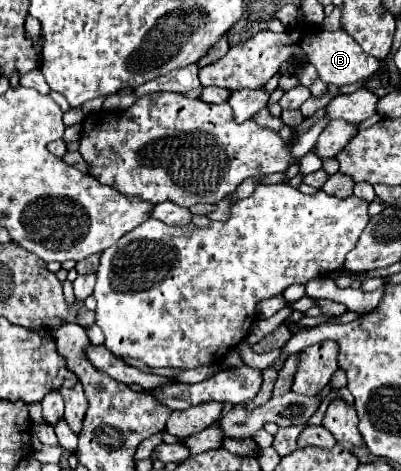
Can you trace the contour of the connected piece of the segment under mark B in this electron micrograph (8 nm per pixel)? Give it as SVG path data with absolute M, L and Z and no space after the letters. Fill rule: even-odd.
M296 27L288 29L284 33L272 33L272 31L260 31L256 37L250 37L248 41L234 45L228 49L228 53L212 63L200 69L198 77L200 83L214 85L214 87L224 87L228 91L238 91L238 89L260 89L266 85L266 81L278 73L280 65L284 61L296 59L300 63L312 63L324 83L334 83L336 87L356 83L368 75L372 75L378 67L380 61L372 59L362 51L362 47L346 35L346 31L318 31L314 27Z

